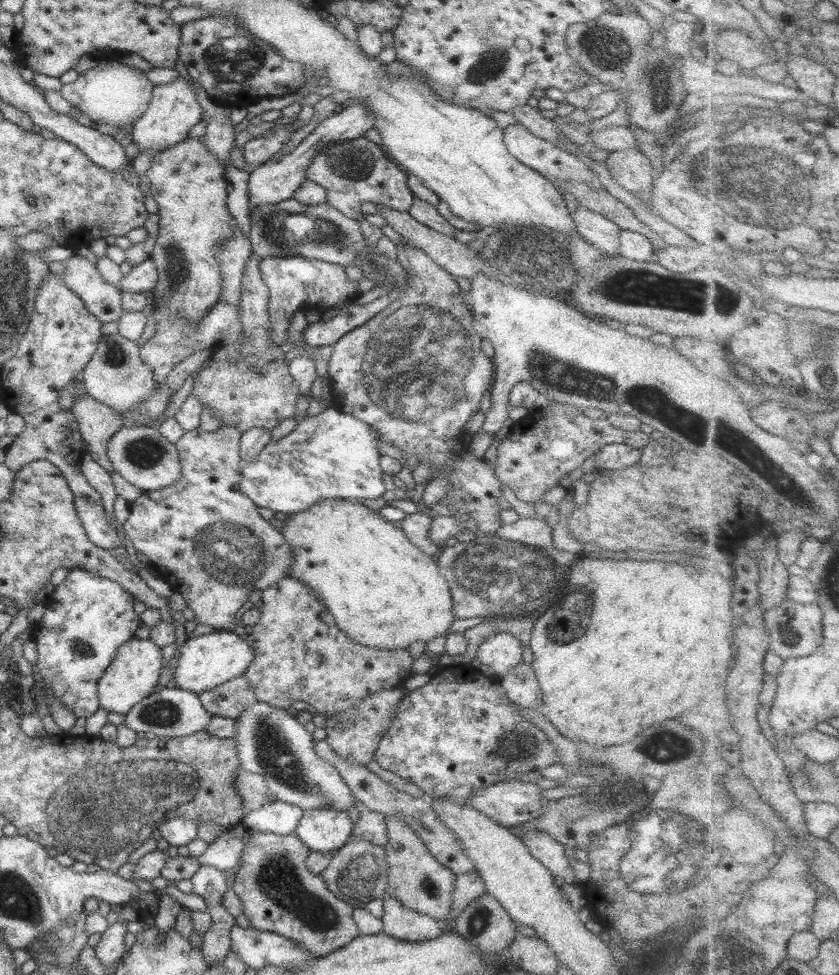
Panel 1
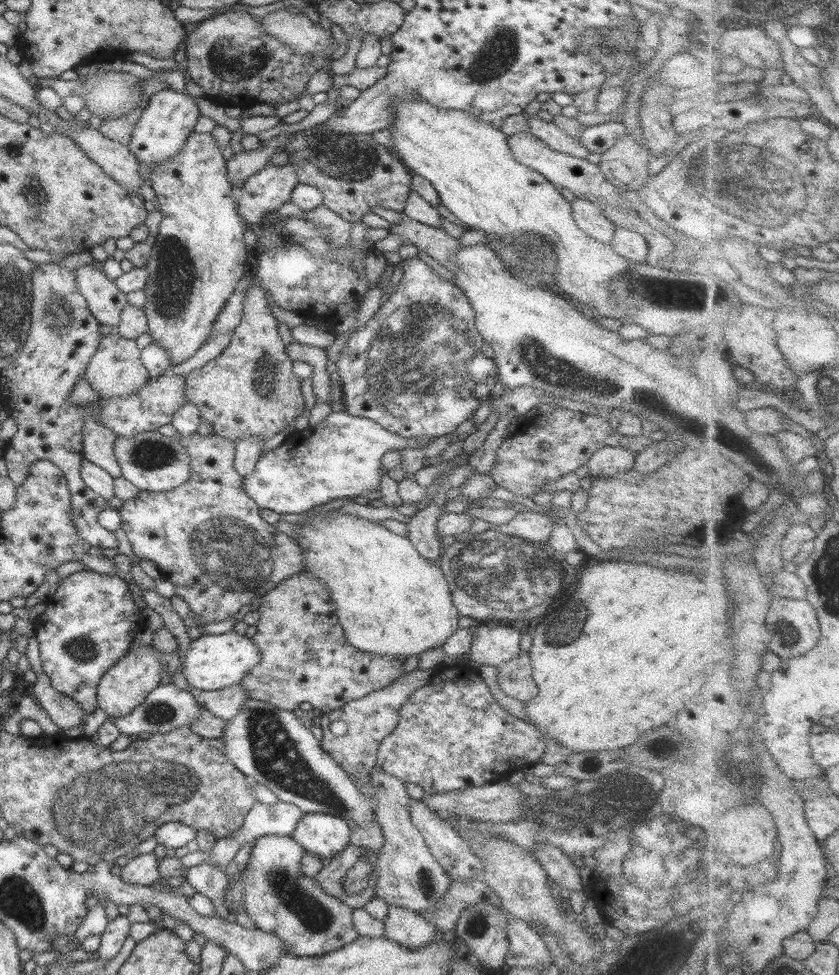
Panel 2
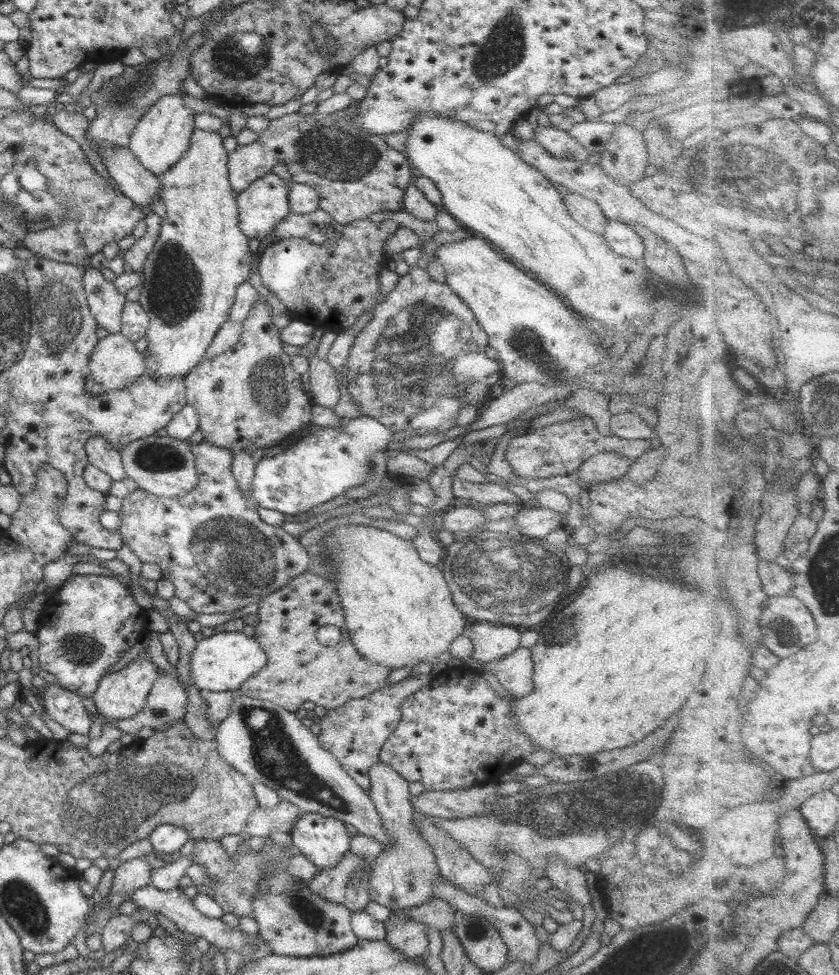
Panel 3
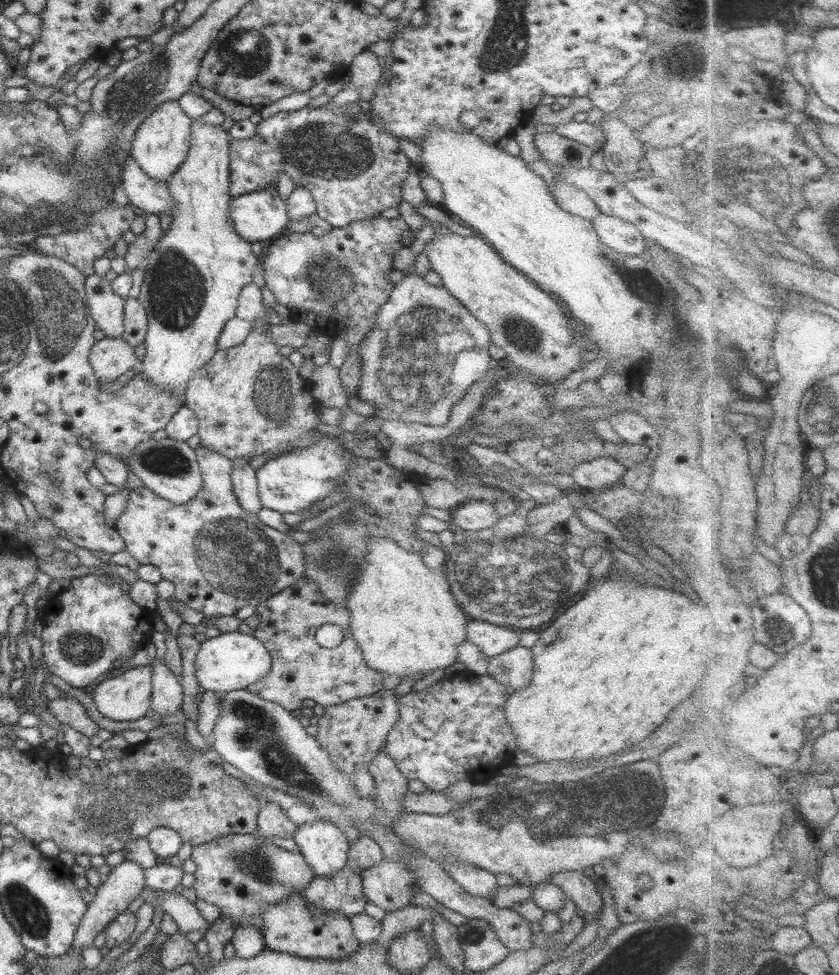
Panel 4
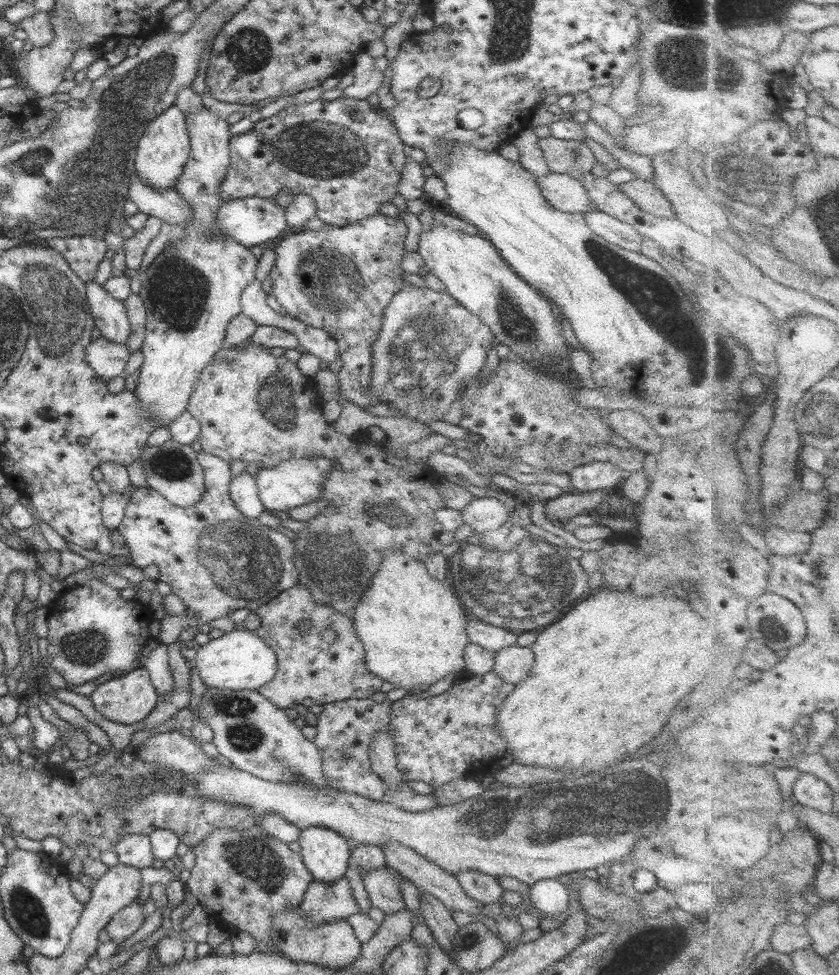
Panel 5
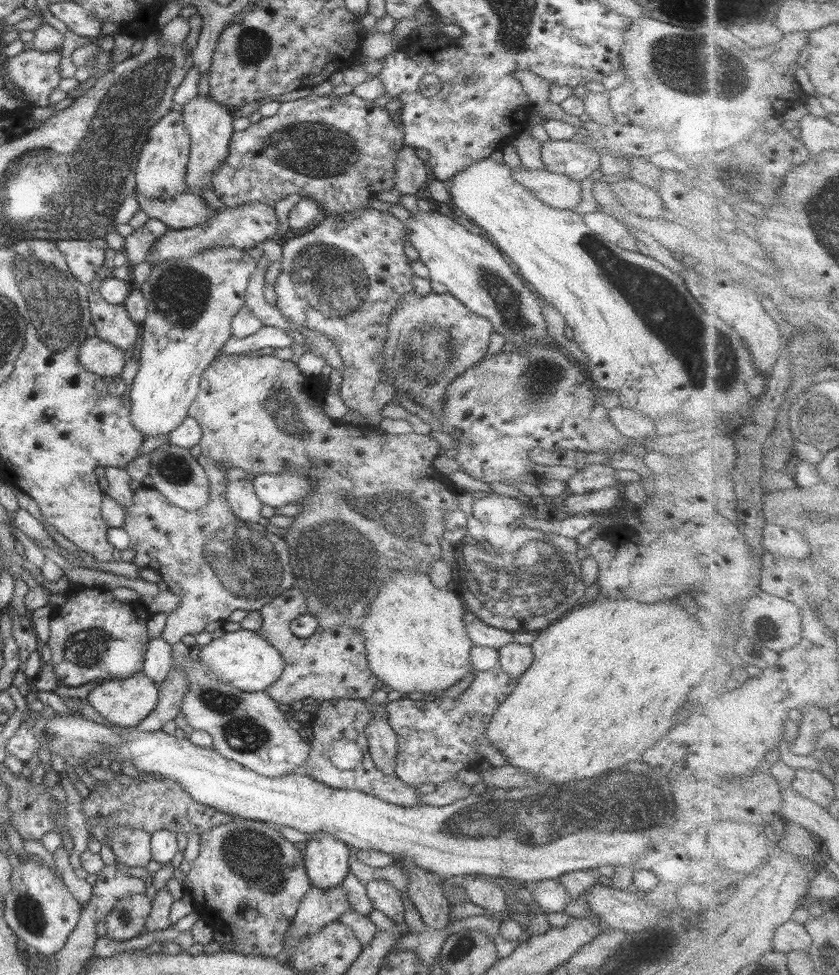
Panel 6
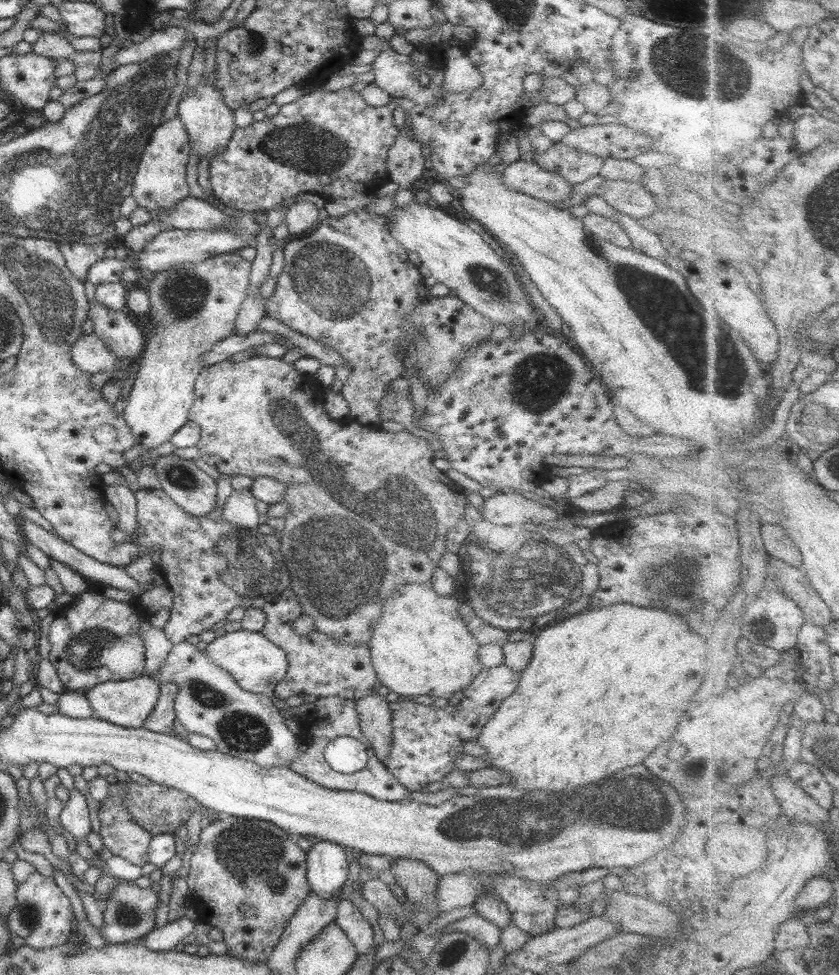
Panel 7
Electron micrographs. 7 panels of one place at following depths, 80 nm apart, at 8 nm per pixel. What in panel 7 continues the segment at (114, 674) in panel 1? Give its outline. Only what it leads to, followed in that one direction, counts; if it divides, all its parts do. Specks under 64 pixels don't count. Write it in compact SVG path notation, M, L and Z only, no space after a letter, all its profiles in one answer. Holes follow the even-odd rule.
M142 674L130 680L110 680L97 684L86 690L84 695L88 699L96 718L119 727L140 728L158 702L160 696L159 685L148 674Z

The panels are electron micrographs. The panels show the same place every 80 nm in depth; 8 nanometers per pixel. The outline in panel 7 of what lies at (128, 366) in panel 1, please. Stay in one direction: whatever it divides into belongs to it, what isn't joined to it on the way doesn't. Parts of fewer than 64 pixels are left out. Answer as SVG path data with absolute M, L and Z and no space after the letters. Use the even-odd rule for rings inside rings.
M94 332L84 334L72 344L71 354L75 366L90 375L96 373L112 373L116 371L118 358L100 340Z

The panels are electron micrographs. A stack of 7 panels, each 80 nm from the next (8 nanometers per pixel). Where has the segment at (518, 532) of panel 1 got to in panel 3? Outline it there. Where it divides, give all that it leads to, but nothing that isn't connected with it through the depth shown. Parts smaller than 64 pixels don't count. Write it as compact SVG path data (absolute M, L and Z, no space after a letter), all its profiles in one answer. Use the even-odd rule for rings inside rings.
M541 507L524 508L513 517L514 529L520 534L544 539L564 525L566 516L567 514Z

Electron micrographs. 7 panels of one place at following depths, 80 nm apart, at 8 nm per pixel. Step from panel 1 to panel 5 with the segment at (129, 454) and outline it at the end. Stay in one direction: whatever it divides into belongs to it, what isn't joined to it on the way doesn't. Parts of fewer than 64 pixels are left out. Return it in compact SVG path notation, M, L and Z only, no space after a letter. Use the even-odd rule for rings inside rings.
M168 440L160 446L146 446L138 458L146 475L147 486L158 492L166 501L180 508L193 508L206 492L203 468L189 445Z

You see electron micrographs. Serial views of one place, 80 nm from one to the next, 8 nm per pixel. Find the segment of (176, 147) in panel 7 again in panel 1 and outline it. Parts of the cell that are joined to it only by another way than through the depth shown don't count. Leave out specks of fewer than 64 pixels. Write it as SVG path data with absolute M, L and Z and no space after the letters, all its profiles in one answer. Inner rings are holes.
M177 77L173 82L155 86L150 106L133 125L133 142L138 144L139 154L144 150L152 150L152 156L164 149L174 146L186 139L188 132L198 122L203 120L203 108L197 101L194 87L183 77Z

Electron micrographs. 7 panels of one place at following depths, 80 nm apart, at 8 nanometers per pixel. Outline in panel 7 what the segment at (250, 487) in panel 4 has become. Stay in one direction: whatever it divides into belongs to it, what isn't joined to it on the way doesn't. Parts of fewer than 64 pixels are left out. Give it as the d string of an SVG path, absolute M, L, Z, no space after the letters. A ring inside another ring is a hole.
M234 490L222 510L222 520L244 530L257 529L260 515L251 490Z

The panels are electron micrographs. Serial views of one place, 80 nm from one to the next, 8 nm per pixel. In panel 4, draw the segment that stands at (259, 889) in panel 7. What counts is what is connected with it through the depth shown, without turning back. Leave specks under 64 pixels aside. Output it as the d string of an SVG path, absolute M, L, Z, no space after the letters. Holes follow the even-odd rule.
M253 833L230 834L195 846L191 859L196 866L192 888L197 899L220 908L221 916L229 916L237 926L252 926L260 932L263 906L276 904L289 894L301 894L315 878L312 868L299 853L264 844Z

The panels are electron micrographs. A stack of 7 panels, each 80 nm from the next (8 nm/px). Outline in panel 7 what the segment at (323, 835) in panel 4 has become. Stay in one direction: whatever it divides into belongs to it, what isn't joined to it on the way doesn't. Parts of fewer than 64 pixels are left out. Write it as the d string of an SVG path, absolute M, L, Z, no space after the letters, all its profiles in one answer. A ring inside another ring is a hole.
M320 840L308 850L307 882L314 894L322 899L341 898L348 880L350 855L347 848Z

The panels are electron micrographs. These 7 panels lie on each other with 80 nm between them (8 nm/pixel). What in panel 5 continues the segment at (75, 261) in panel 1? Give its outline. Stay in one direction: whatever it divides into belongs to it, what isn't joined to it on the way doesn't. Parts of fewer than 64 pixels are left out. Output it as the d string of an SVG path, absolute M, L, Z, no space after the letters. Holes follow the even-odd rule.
M88 281L85 287L93 320L102 338L125 344L129 340L131 326L123 301L110 296L105 286L96 281Z

